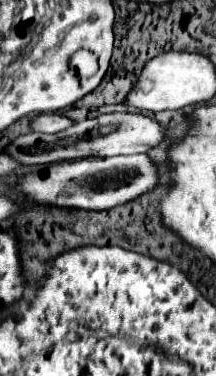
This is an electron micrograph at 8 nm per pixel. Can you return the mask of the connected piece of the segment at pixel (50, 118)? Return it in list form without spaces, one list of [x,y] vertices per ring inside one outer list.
[[[47,113],[47,115],[39,115],[33,121],[33,131],[41,131],[41,133],[59,133],[67,127],[75,125],[73,119],[65,117],[63,113]]]

